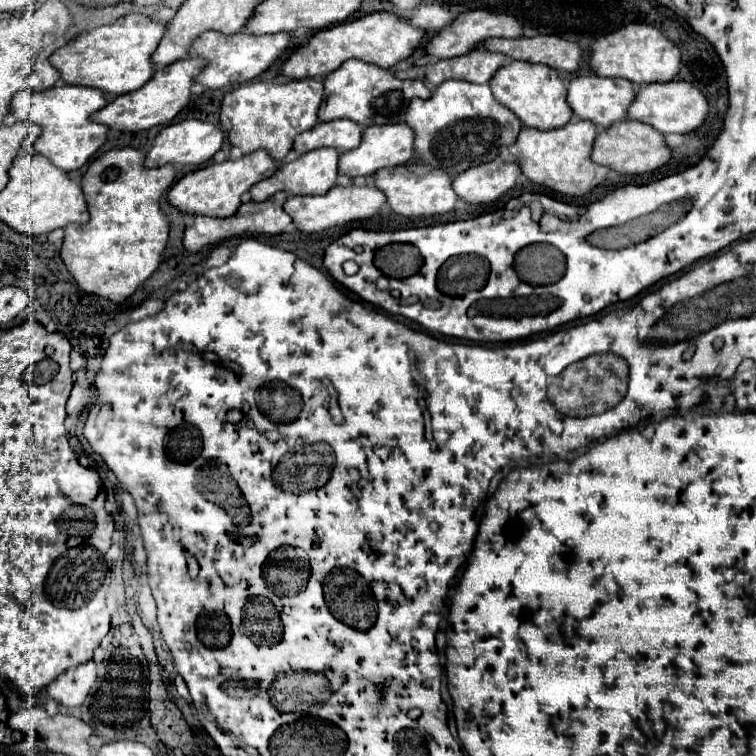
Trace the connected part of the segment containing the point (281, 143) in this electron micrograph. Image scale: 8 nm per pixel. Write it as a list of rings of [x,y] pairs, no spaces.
[[[316,78],[278,82],[246,82],[228,92],[222,102],[220,122],[228,130],[228,138],[234,146],[240,146],[244,154],[254,150],[268,150],[272,158],[284,160],[294,146],[294,138],[320,124],[318,108],[324,98],[324,84]]]

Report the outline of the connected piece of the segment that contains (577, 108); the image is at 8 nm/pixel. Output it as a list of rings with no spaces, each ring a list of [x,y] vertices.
[[[578,76],[568,84],[568,104],[574,114],[582,120],[594,122],[598,128],[608,128],[614,122],[628,120],[628,104],[636,98],[634,84],[622,78],[602,78],[602,76]]]

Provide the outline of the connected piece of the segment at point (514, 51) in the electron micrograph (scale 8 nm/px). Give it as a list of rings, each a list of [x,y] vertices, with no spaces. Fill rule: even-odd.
[[[534,36],[534,38],[488,38],[484,48],[502,52],[512,60],[542,62],[560,72],[576,72],[582,64],[582,48],[560,36]]]

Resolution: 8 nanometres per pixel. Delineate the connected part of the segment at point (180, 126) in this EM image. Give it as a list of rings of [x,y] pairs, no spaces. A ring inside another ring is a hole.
[[[186,118],[182,122],[170,124],[166,128],[160,130],[160,134],[154,138],[154,146],[148,152],[146,158],[146,166],[148,168],[156,168],[156,166],[164,166],[164,164],[190,164],[190,166],[198,166],[208,162],[224,144],[224,130],[208,120],[198,120],[198,118]]]

